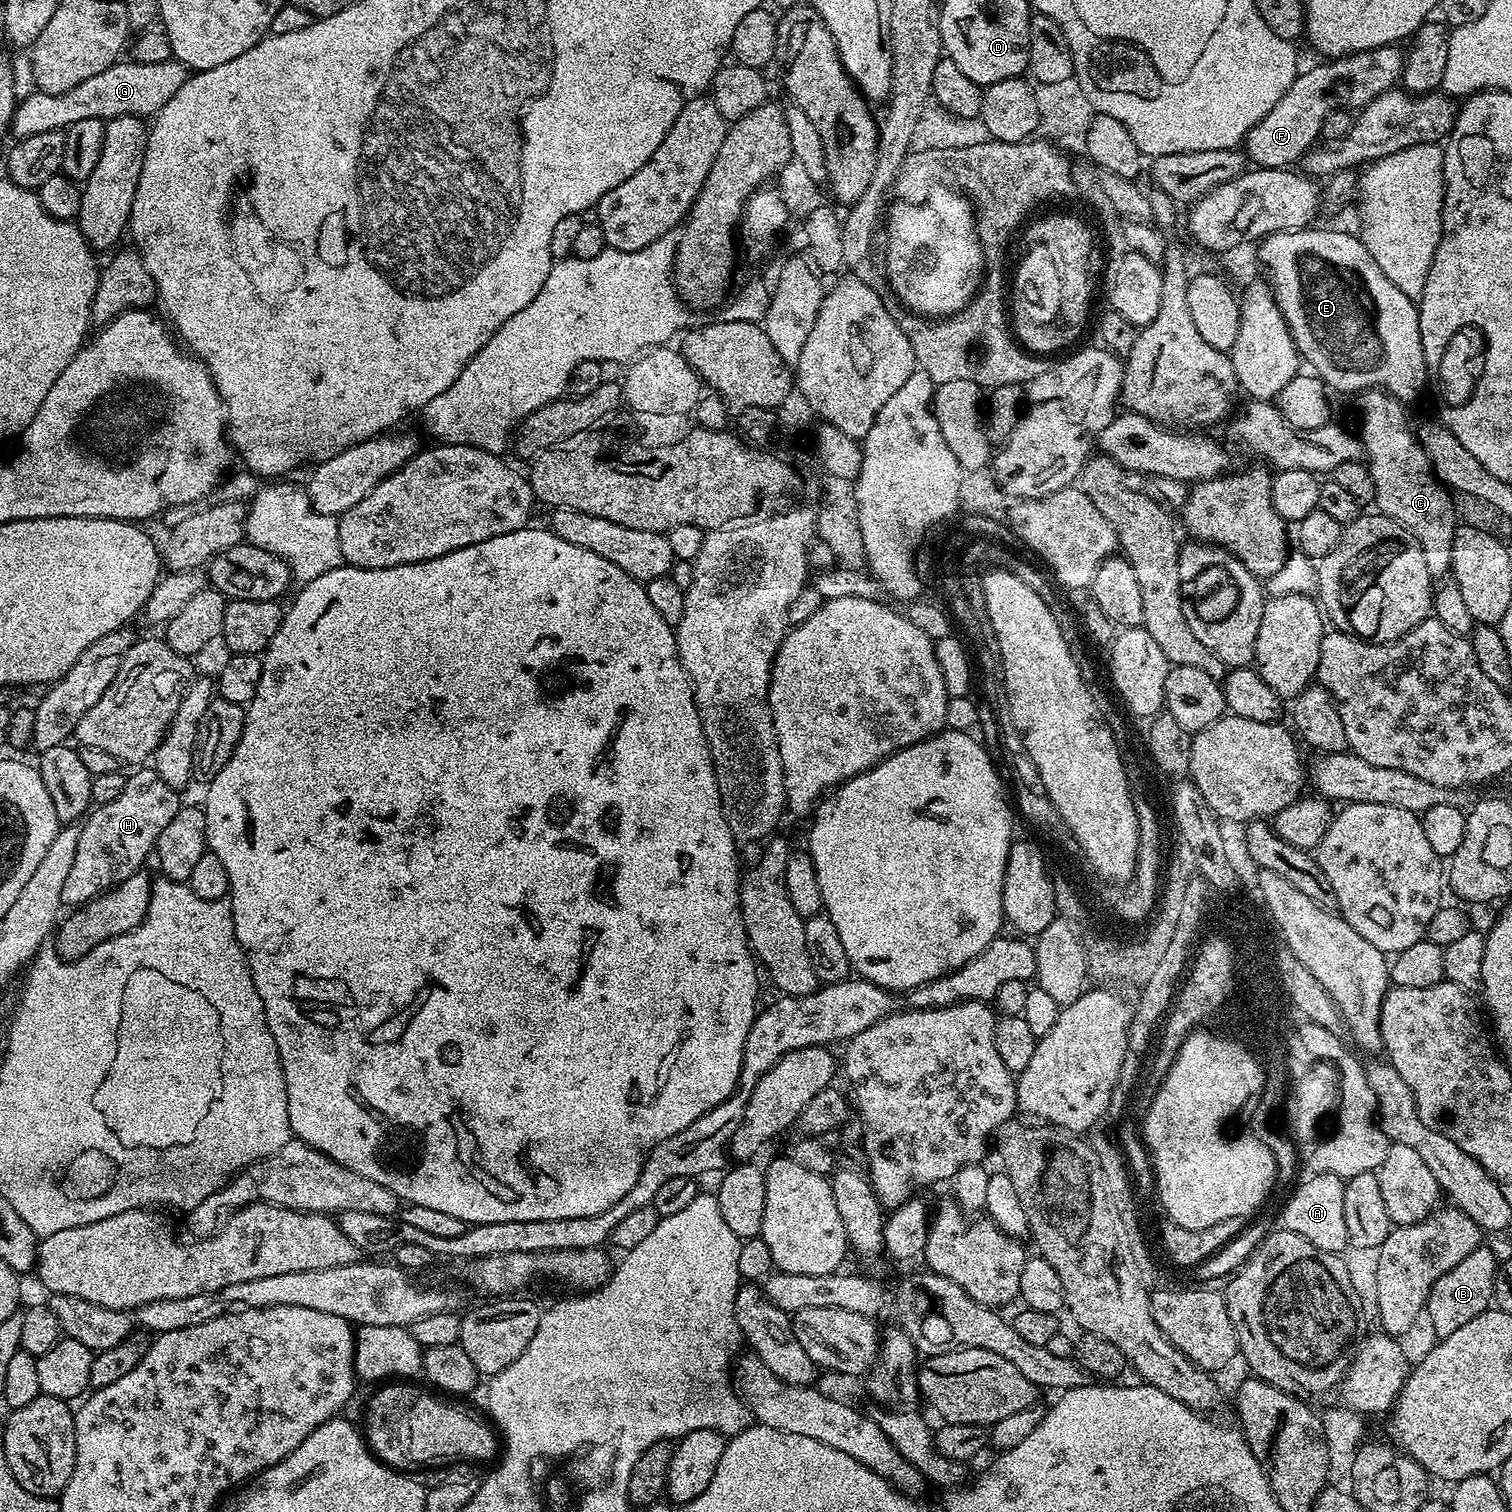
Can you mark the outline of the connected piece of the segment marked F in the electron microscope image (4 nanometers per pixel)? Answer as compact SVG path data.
M1389 46L1354 52L1331 62L1320 62L1324 64L1316 64L1305 72L1303 69L1286 94L1274 102L1270 114L1245 132L1242 141L1244 155L1257 168L1295 165L1295 160L1297 163L1321 139L1326 118L1336 108L1359 110L1374 102L1374 98L1393 91L1404 73L1404 58L1405 53L1399 47Z

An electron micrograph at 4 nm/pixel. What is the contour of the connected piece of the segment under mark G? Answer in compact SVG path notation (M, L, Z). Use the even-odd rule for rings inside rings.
M128 58L110 65L102 70L102 74L94 74L94 78L86 78L86 82L78 82L74 90L66 90L62 94L46 94L39 90L31 92L17 103L10 132L16 138L44 136L48 132L60 132L86 118L105 122L119 116L152 118L162 110L162 106L166 106L166 102L170 102L170 98L174 98L174 94L178 94L178 90L182 90L189 75L189 69L174 59L138 62Z

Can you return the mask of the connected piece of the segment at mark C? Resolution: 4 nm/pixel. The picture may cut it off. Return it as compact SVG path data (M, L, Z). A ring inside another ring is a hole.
M1369 388L1363 390L1356 397L1356 408L1360 422L1356 426L1360 438L1361 451L1371 474L1375 488L1375 507L1384 516L1392 517L1404 528L1414 533L1422 546L1425 555L1426 570L1434 580L1442 580L1452 569L1453 540L1458 527L1456 508L1452 499L1453 495L1438 480L1431 470L1428 455L1422 450L1420 443L1415 438L1415 433L1406 422L1403 403L1395 396L1390 395L1382 388Z

